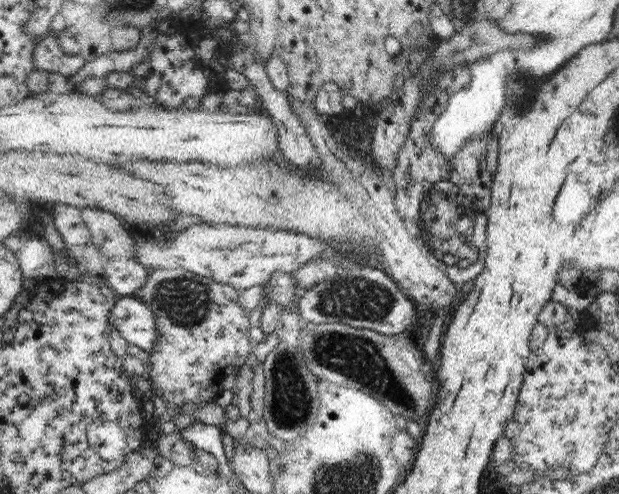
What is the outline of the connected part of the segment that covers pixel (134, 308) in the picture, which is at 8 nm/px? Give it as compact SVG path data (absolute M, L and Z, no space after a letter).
M121 296L112 307L109 320L123 339L130 344L132 352L136 352L139 357L146 357L145 353L152 352L159 339L157 318L143 300L137 299L135 296Z

